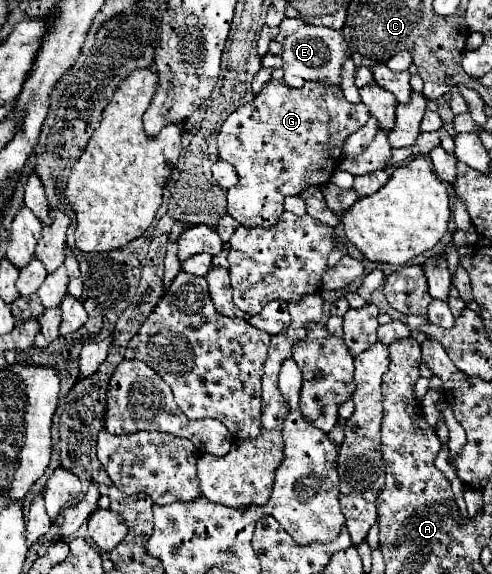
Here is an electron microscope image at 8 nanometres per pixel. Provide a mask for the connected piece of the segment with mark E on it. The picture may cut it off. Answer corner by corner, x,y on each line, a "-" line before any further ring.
303,24
299,30
295,30
283,40
283,52
281,52
283,72
285,72
283,80
287,86
293,86
293,88
299,88
303,86
303,82
309,82
309,80
317,80
325,86
339,88
343,64
349,60
349,56
351,56
349,44
345,42
343,32

